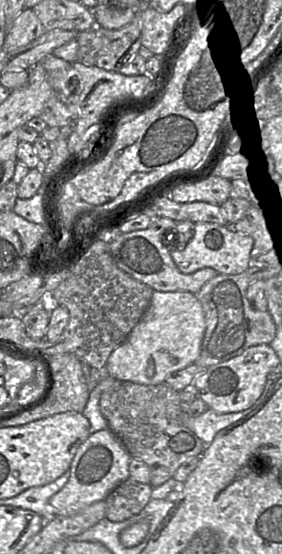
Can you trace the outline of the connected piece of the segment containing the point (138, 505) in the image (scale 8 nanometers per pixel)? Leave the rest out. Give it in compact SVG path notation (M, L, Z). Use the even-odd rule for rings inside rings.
M129 477L118 485L104 500L106 518L112 522L122 522L138 515L151 500L153 487Z

